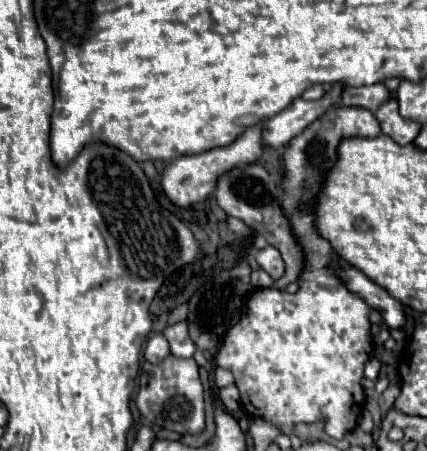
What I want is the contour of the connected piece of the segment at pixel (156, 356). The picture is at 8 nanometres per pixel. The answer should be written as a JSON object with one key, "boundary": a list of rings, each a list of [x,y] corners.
{"boundary":[[[155,333],[147,345],[145,345],[145,351],[143,351],[145,359],[149,363],[161,363],[167,355],[169,355],[169,343],[165,341],[165,337],[161,333]]]}

